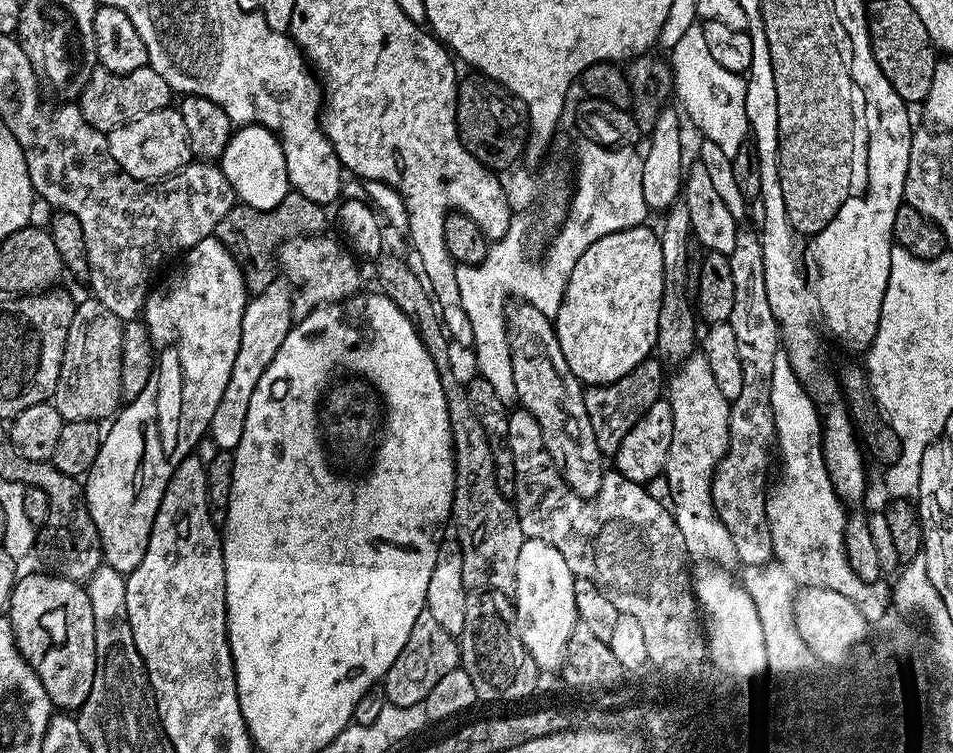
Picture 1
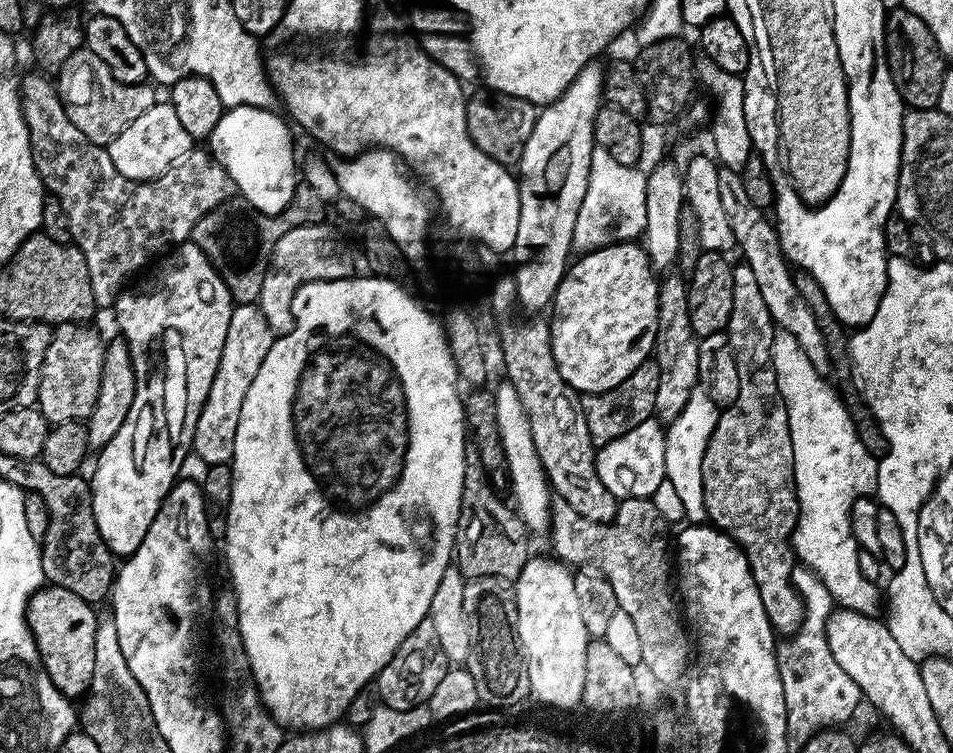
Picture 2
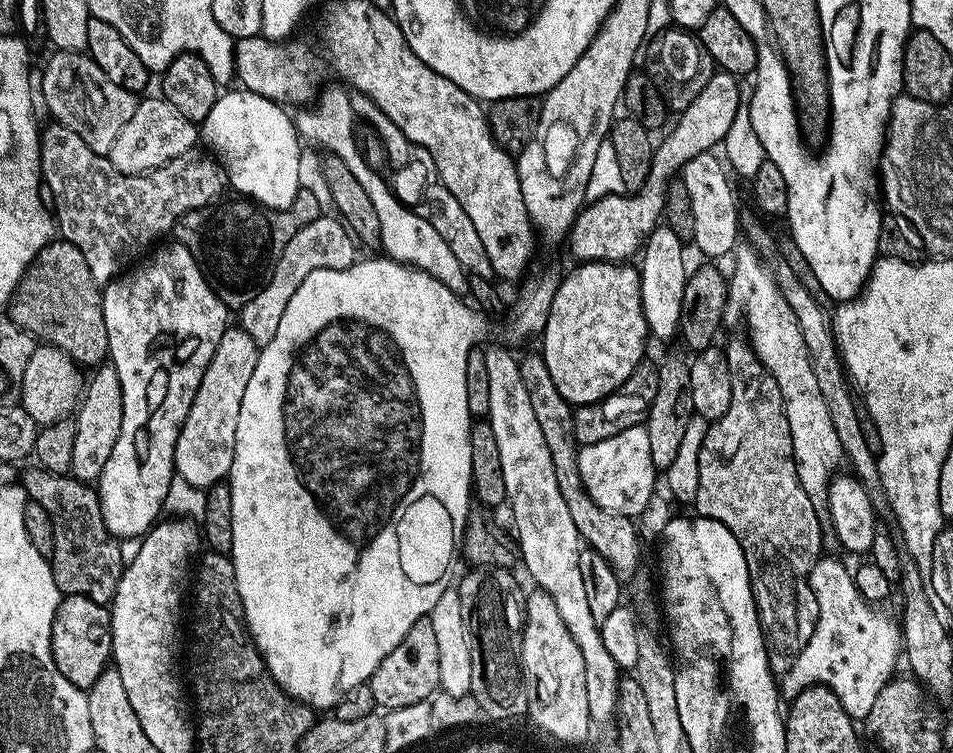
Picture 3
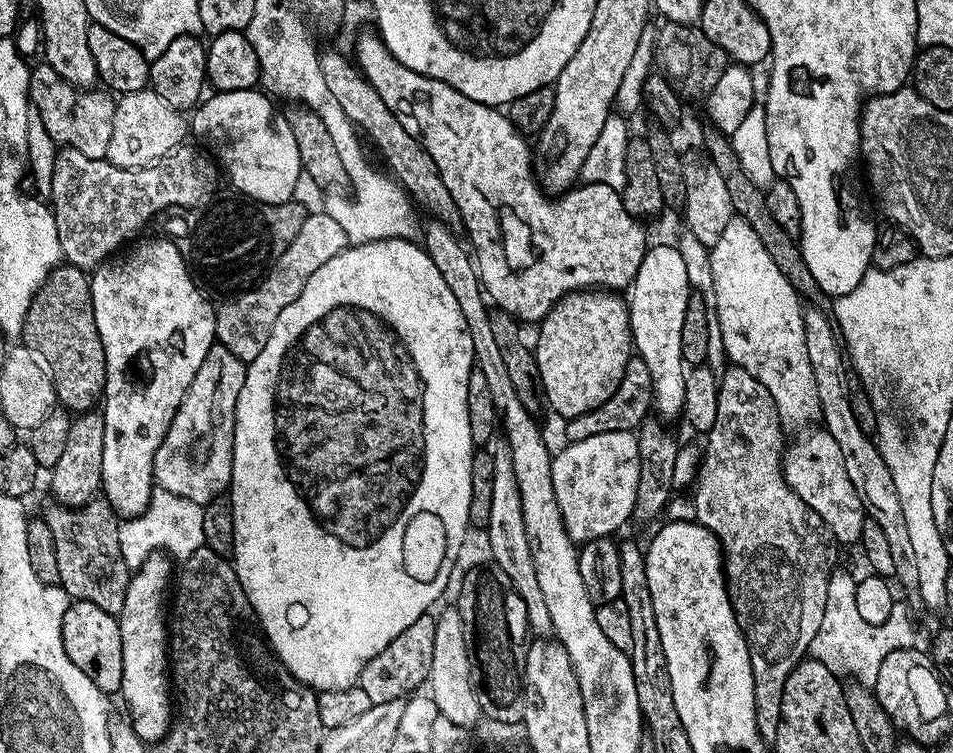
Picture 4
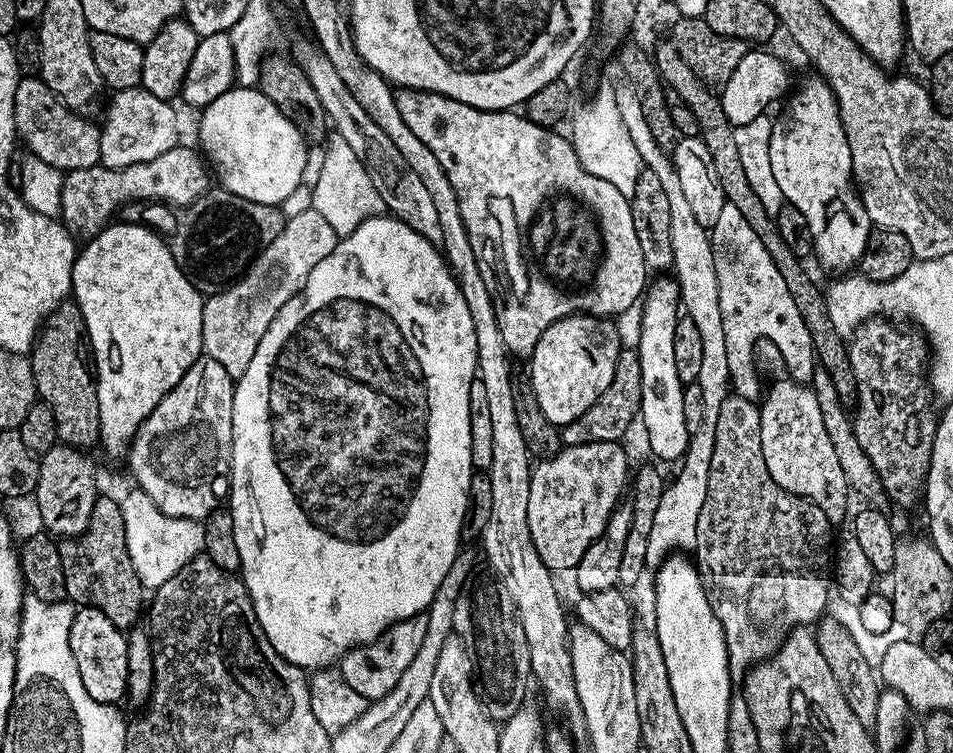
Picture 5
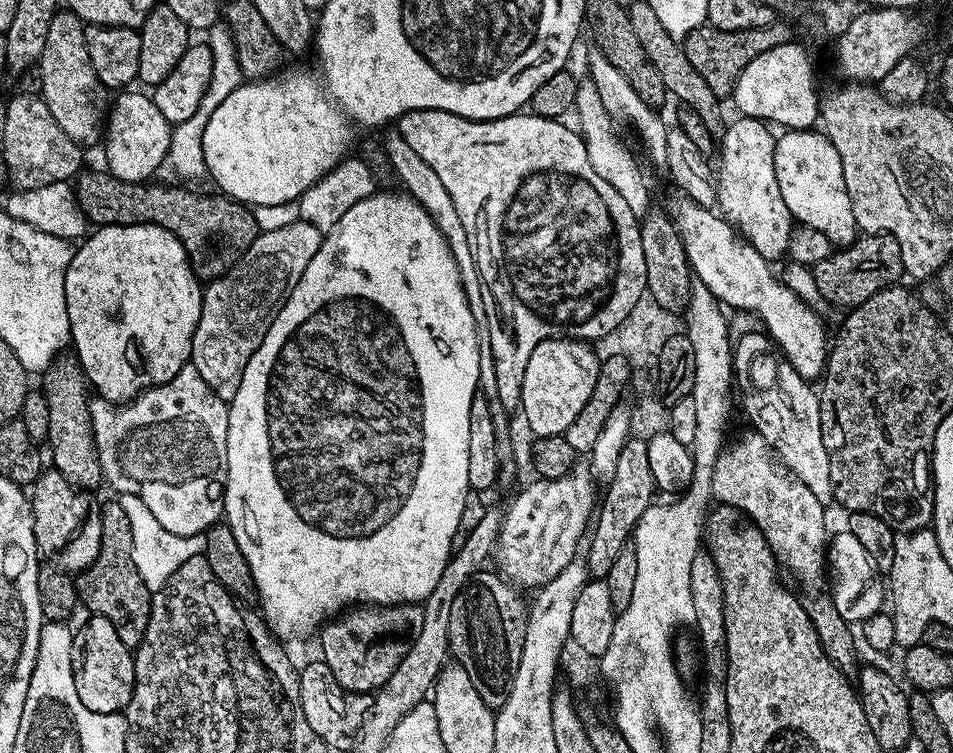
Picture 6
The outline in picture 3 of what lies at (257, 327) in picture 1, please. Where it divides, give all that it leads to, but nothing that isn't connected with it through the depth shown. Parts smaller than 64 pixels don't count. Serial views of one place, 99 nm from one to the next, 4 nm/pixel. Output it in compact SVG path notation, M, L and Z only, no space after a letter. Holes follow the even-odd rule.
M230 326L222 334L222 342L218 342L218 350L214 350L206 374L202 374L190 414L186 414L174 446L175 475L185 484L207 490L221 483L232 469L238 410L242 410L242 394L246 394L246 385L259 357L260 348L246 330Z

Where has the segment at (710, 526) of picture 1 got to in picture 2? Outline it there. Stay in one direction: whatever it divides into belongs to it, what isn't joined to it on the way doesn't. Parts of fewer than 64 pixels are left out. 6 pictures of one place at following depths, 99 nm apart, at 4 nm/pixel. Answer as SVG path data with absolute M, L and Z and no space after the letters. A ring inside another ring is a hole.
M697 387L686 398L682 412L667 425L664 441L666 442L666 479L674 486L679 501L685 508L685 521L703 524L706 520L704 511L704 495L702 494L702 458L706 454L706 446L710 442L710 434L714 434L721 409L710 398L703 388Z

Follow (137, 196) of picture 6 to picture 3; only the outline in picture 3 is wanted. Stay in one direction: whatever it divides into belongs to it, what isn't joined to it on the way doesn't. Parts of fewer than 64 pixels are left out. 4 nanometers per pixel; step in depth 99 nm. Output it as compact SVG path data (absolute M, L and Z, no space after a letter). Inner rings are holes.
M308 186L301 187L294 202L285 208L265 208L247 198L235 199L229 204L213 202L186 217L186 243L190 254L194 254L206 282L229 310L239 310L256 297L269 275L275 273L286 242L290 242L302 226L314 222L322 214L320 200Z

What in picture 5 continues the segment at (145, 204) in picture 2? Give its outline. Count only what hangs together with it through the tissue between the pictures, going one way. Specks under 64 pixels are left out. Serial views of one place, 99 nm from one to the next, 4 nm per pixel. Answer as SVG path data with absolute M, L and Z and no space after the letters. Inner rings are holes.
M177 146L166 150L166 154L157 160L129 168L97 166L67 173L62 186L64 205L59 219L73 237L87 242L113 223L115 216L112 215L119 208L120 211L127 209L130 204L140 204L144 200L161 200L164 204L179 206L193 204L209 191L208 176L210 180L210 168L205 157L193 148Z

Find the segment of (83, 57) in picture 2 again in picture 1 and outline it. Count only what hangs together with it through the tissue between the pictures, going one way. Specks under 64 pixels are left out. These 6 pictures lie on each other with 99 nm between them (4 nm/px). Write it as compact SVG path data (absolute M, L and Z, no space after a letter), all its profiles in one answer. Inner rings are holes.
M99 66L92 69L84 89L79 94L78 103L86 122L94 126L99 132L105 134L113 132L118 126L134 122L142 118L142 114L157 112L169 107L173 103L174 93L172 87L150 67L139 68L119 76L117 72L107 72Z

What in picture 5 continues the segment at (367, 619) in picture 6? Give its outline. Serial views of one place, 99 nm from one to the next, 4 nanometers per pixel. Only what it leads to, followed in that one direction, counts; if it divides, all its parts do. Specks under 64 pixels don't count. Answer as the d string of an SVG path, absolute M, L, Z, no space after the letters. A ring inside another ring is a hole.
M422 611L416 616L392 624L377 640L371 640L369 644L359 644L351 652L344 653L338 661L342 678L346 678L346 683L370 702L390 694L390 690L398 686L398 678L406 674L406 666L410 666L410 662L414 662L414 657L418 655L422 641L426 638L427 621L427 611Z

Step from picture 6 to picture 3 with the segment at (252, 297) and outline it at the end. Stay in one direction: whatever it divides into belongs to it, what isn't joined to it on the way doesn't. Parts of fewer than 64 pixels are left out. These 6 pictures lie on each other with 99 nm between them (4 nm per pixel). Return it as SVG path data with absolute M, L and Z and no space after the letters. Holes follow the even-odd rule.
M321 214L314 222L302 226L302 230L298 230L298 234L294 234L294 238L286 242L286 250L282 250L278 258L275 273L269 275L264 287L257 292L255 298L246 302L246 306L238 310L238 316L240 316L238 326L246 330L250 338L254 338L257 346L270 342L272 329L278 326L286 302L290 302L294 290L298 290L298 286L306 282L308 275L314 274L314 270L346 270L351 264L356 263L358 259L357 241L348 225L335 215L332 216Z

